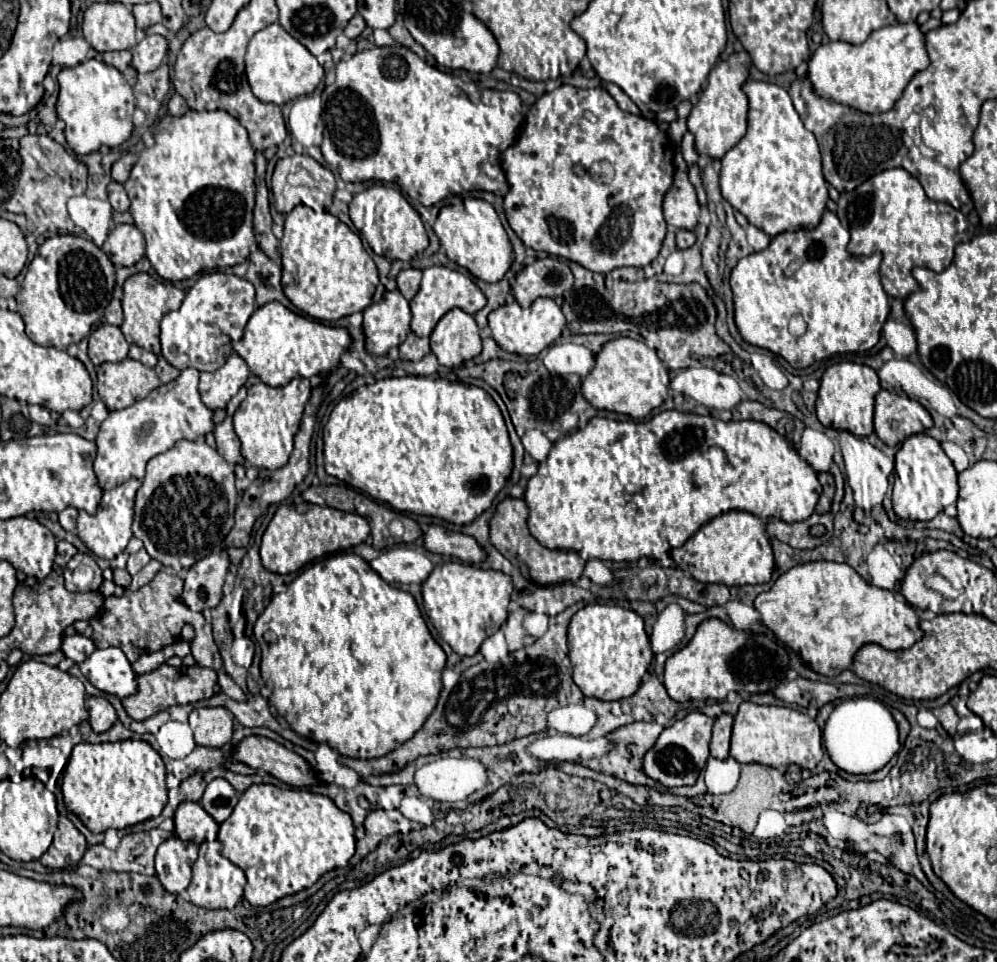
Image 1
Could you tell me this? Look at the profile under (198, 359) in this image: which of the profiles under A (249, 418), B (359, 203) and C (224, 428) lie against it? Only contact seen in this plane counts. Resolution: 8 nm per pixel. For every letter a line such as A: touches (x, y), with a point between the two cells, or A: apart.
A: apart
B: apart
C: apart

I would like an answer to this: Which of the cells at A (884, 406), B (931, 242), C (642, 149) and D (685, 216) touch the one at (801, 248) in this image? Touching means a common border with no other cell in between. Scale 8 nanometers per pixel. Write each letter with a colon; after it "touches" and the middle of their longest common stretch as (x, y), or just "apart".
A: apart
B: touches (867, 255)
C: apart
D: apart

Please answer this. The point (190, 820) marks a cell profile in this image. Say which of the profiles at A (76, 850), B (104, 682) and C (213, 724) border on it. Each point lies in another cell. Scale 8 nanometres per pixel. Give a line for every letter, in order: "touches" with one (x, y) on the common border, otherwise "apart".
A: apart
B: apart
C: apart

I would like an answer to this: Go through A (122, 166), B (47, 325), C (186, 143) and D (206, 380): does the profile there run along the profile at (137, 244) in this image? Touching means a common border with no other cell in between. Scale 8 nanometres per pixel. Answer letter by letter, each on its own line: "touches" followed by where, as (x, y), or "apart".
A: apart
B: touches (108, 257)
C: touches (142, 236)
D: apart

